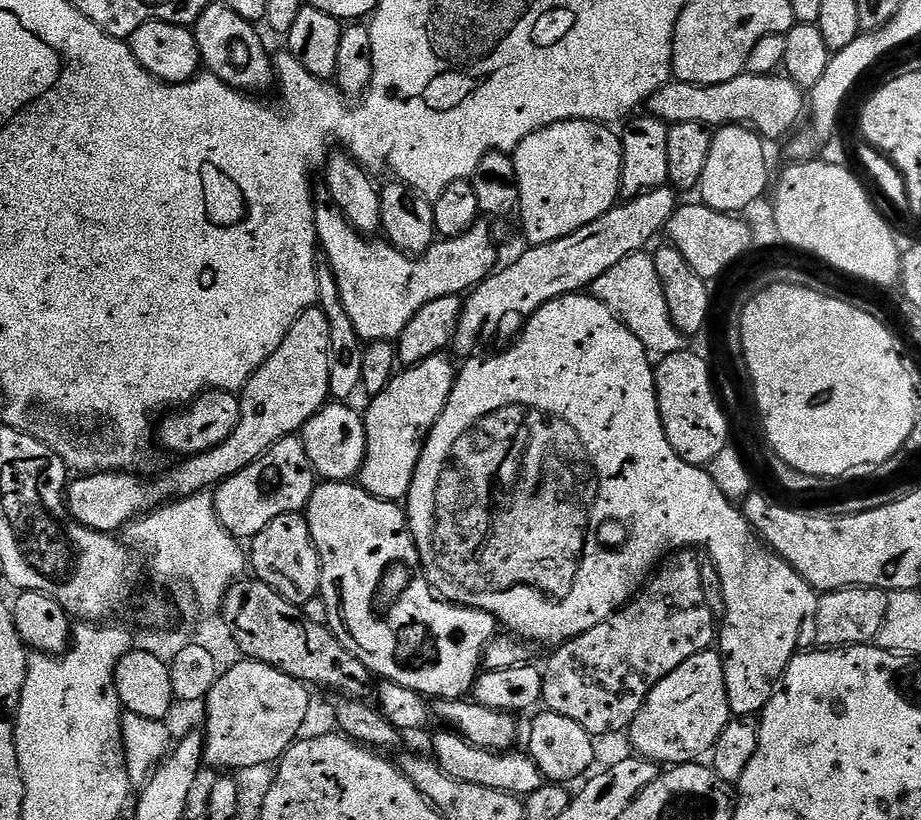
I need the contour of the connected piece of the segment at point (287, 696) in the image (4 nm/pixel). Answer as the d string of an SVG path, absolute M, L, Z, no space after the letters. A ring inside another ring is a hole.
M240 658L237 664L232 664L228 669L221 671L217 675L214 682L214 690L210 690L208 699L203 701L202 709L204 708L204 725L202 731L204 734L204 764L212 768L224 768L220 770L232 770L228 768L260 768L263 764L275 765L280 757L296 743L300 732L304 728L304 723L308 720L308 707L311 706L312 700L308 697L310 692L309 685L302 680L294 679L290 674L282 674L282 670L278 670L274 666L270 666L266 662L258 662L257 660L250 660L247 658Z

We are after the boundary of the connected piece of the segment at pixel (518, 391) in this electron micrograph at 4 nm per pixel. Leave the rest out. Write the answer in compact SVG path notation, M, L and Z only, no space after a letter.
M569 294L546 302L546 306L539 308L507 350L483 358L472 358L465 364L468 365L456 373L446 410L442 410L434 430L430 430L424 440L422 458L418 458L418 466L406 497L408 528L412 531L420 565L424 567L424 577L432 591L451 604L463 604L466 608L477 608L490 614L503 627L505 624L508 627L505 629L511 635L525 642L559 646L566 640L576 639L586 630L594 630L598 622L609 620L643 589L654 569L669 553L692 550L697 547L695 544L701 544L722 578L726 598L726 615L718 632L718 651L720 659L724 661L726 694L732 716L756 716L763 713L788 663L801 650L811 649L816 644L820 596L815 588L808 585L806 578L802 578L802 574L794 571L753 532L752 524L744 517L743 511L726 494L722 494L722 490L718 490L708 471L674 454L674 446L670 446L666 438L658 410L654 364L642 342L638 342L638 338L634 338L623 322L595 296Z

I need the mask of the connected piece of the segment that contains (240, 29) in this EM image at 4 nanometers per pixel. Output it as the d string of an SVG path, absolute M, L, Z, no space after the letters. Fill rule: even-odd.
M223 2L212 3L194 25L203 67L238 92L264 94L260 92L274 84L274 60L271 55L268 57L264 40L256 28L253 21L234 14Z

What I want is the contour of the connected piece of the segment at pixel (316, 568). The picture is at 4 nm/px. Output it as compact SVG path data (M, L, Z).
M304 512L278 514L278 518L274 518L266 530L252 537L250 547L250 568L256 571L253 572L255 579L297 606L317 599L320 590L320 555L312 541Z

